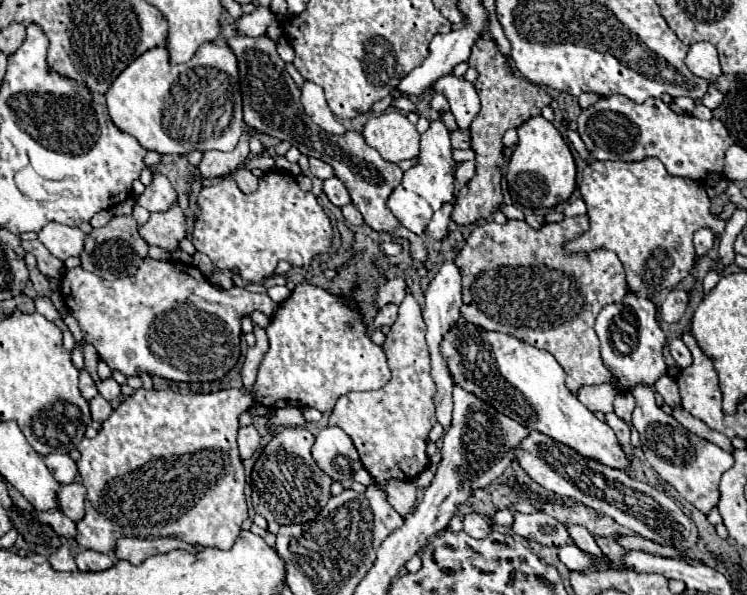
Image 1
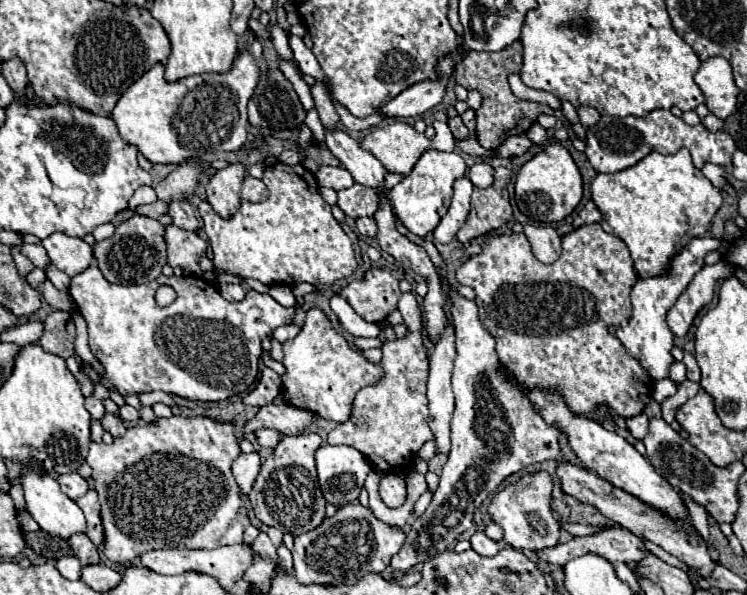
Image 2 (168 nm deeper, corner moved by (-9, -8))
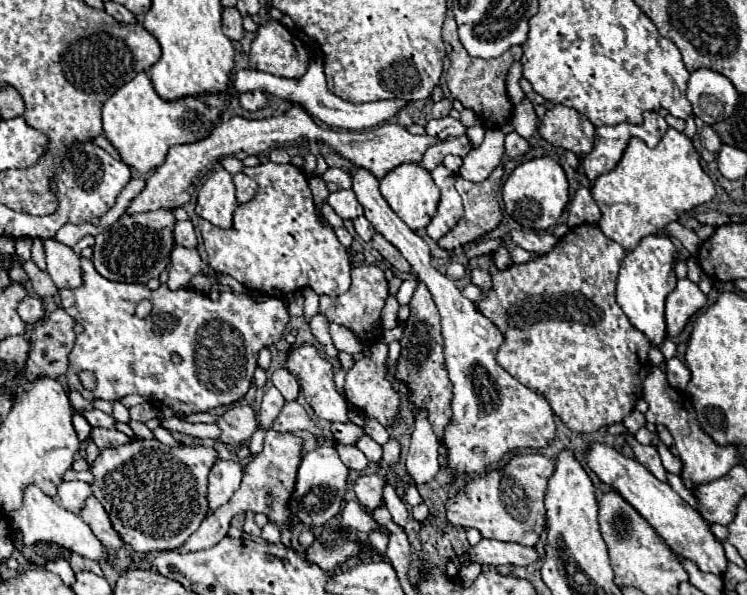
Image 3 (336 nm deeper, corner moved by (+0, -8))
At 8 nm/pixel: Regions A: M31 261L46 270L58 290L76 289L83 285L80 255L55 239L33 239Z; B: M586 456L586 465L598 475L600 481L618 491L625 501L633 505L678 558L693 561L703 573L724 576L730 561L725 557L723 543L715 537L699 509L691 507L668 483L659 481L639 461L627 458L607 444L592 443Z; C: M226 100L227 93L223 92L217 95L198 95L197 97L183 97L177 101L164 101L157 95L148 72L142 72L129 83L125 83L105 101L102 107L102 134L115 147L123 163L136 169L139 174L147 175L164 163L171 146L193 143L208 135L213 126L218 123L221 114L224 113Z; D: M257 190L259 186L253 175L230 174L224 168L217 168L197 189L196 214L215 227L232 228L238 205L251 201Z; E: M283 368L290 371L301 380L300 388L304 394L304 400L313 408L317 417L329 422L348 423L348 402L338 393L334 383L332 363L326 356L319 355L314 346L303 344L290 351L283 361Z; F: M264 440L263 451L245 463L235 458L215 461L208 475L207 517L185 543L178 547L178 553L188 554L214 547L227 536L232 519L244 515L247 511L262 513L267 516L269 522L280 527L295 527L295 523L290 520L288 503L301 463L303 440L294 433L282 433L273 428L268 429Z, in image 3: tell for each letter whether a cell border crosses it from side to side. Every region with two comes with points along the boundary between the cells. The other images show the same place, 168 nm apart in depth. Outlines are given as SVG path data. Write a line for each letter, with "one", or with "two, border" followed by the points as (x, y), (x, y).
A: two, border (44, 240), (43, 248), (46, 269)
B: one
C: one
D: two, border (232, 174), (235, 198), (240, 203)
E: one
F: two, border (243, 463), (242, 479), (237, 489), (226, 502), (207, 516)

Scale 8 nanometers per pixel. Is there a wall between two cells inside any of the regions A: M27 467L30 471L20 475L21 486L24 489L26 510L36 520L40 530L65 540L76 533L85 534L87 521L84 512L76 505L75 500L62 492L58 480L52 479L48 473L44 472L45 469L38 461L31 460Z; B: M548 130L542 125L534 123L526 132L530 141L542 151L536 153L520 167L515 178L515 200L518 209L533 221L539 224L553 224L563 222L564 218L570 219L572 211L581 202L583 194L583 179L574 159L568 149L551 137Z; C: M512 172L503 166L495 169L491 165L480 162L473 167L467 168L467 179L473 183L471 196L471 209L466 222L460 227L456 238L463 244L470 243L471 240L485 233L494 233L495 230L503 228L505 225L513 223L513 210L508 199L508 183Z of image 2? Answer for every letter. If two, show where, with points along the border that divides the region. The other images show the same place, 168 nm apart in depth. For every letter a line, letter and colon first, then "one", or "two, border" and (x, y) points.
A: one
B: one
C: two, border (494, 169), (492, 171), (493, 180), (488, 186), (474, 186)

